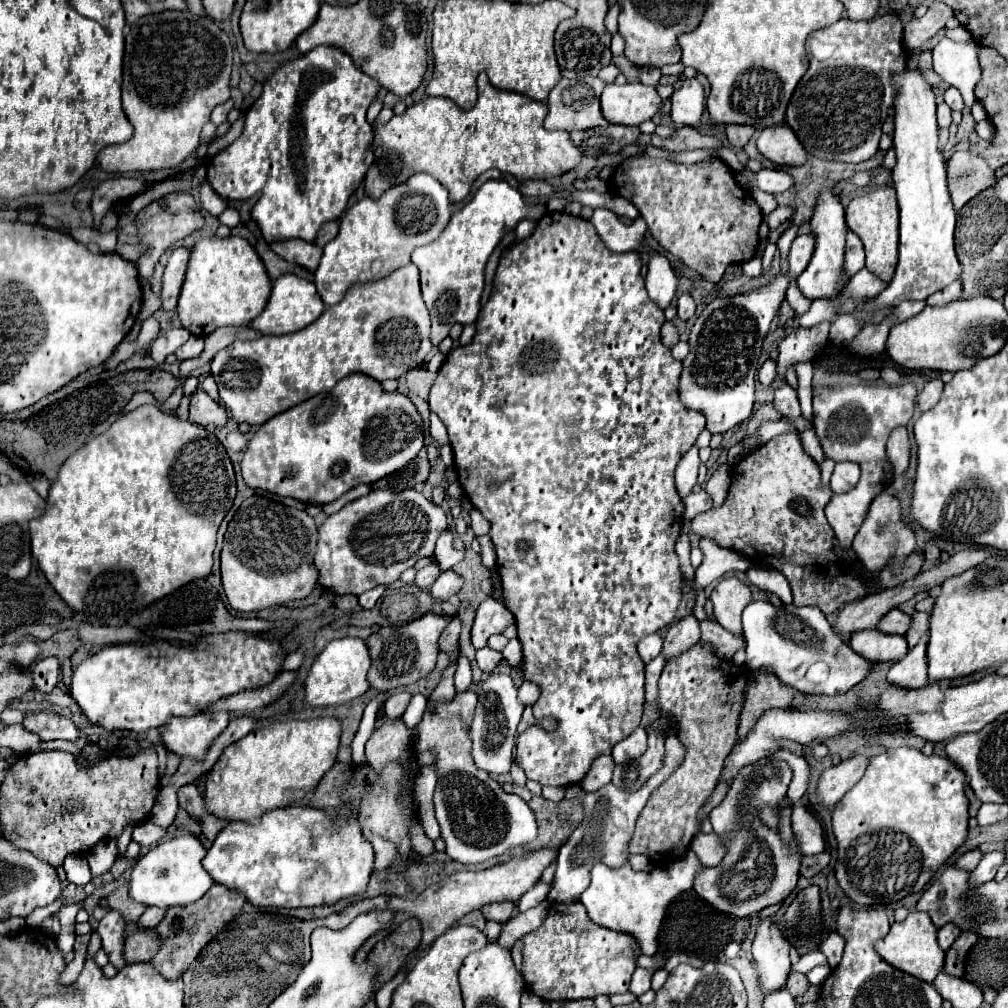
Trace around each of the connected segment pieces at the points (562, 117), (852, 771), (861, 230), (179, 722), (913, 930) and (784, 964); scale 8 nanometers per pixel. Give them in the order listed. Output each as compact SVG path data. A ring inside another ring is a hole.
M587 76L587 80L567 80L561 78L559 84L551 90L547 102L549 102L549 114L545 118L545 128L547 130L589 130L595 126L607 126L609 122L605 120L601 106L599 106L599 96L605 88L605 82L599 78Z
M853 756L825 770L817 788L821 802L825 806L835 806L843 798L843 794L849 792L849 788L861 780L867 764L869 764L867 756Z
M877 188L863 196L851 200L845 210L847 226L853 230L865 244L865 266L883 282L893 278L897 266L897 246L899 246L899 206L893 188Z
M197 714L191 718L169 718L161 726L161 742L177 756L191 756L201 760L211 742L227 728L229 714Z
M911 912L903 922L893 922L887 936L875 942L875 952L893 968L907 972L923 982L933 982L935 976L943 970L945 960L945 952L937 944L937 928L923 912Z
M771 918L759 920L757 934L753 940L753 958L759 968L759 982L765 994L785 986L787 976L791 972L789 950L791 944L783 936L781 928L771 922Z

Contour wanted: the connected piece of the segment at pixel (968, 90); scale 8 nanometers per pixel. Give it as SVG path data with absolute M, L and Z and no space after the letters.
M949 38L939 40L933 48L933 68L949 84L955 86L963 100L965 108L971 108L975 102L973 88L981 80L981 66L977 60L979 44L975 42L953 42Z

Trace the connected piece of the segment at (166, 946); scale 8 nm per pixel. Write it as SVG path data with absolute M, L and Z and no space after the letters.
M215 884L195 904L169 908L163 922L155 928L157 934L161 936L161 944L163 944L159 954L151 960L155 964L155 968L169 980L181 978L181 972L185 972L189 968L189 964L197 958L201 948L215 936L215 932L219 932L229 920L235 918L235 914L241 910L243 904L245 904L245 896L241 890L231 890L223 884Z

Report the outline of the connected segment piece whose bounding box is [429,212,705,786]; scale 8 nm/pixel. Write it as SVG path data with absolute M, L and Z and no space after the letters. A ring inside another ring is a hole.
M547 212L545 216L541 216L537 220L537 228L535 232L521 240L521 242L515 242L511 244L509 248L503 250L501 258L499 258L499 266L495 270L495 278L493 278L493 290L491 290L491 296L487 300L487 304L481 308L479 312L479 318L475 320L475 336L469 344L465 346L455 346L451 350L451 354L445 358L443 366L439 368L437 372L437 378L429 390L429 406L431 406L431 412L435 412L441 422L445 424L447 432L449 432L449 440L451 440L451 448L453 448L453 460L455 460L455 472L457 472L457 478L459 478L459 484L465 492L465 496L471 500L471 504L489 520L491 524L491 530L489 530L489 536L495 544L495 552L497 552L497 568L499 568L499 574L501 574L501 586L503 586L503 596L507 600L507 608L513 612L515 616L515 624L517 624L517 638L521 642L521 648L523 648L523 678L537 684L541 688L541 696L539 700L533 704L533 716L535 718L543 718L543 716L555 716L559 720L559 728L555 732L547 732L539 726L531 726L527 728L525 732L519 734L517 738L517 756L515 760L519 762L519 766L523 768L523 772L527 774L529 780L535 780L539 782L541 786L571 786L571 784L579 784L583 780L583 776L589 772L591 768L591 762L601 756L601 754L611 754L611 748L625 740L635 728L639 728L641 724L641 714L643 714L643 702L645 702L645 664L643 660L639 658L637 654L637 642L641 638L645 638L647 634L653 634L653 632L659 632L663 626L671 624L673 618L675 618L675 612L681 604L681 598L683 598L683 576L681 576L681 570L679 570L679 560L677 560L677 554L675 554L675 542L681 534L681 526L683 526L683 502L675 490L675 480L673 480L673 474L675 474L675 466L677 462L681 460L681 456L695 444L697 436L703 432L705 428L705 416L697 410L689 410L685 408L681 402L679 402L679 376L681 376L681 362L675 360L671 356L671 350L667 346L663 346L661 338L659 338L659 330L665 322L665 316L663 316L663 310L649 298L647 290L645 290L645 284L643 284L643 278L641 278L641 254L631 250L631 252L611 252L599 238L595 226L589 222L589 220L583 220L579 216L571 216L567 212ZM519 542L525 542L527 548L519 548Z

